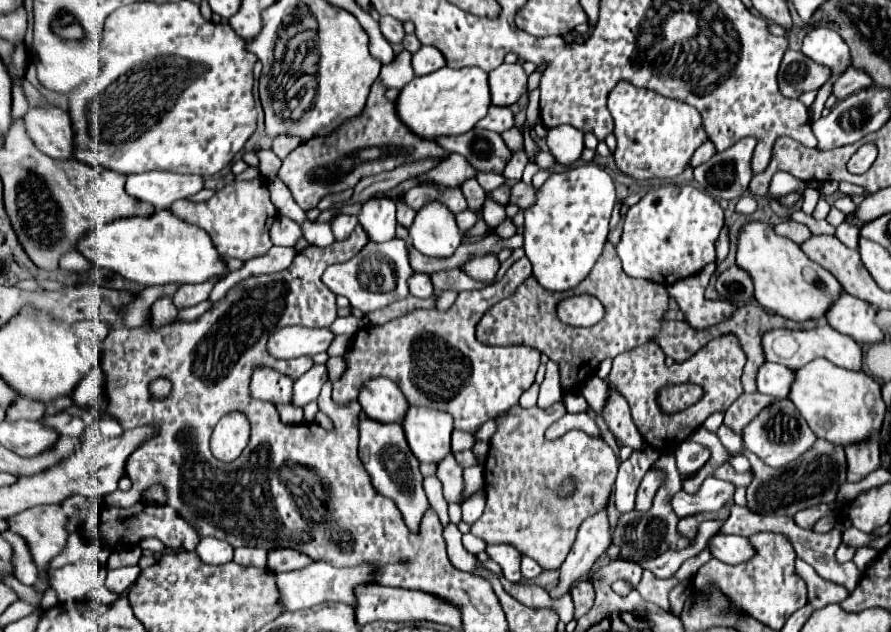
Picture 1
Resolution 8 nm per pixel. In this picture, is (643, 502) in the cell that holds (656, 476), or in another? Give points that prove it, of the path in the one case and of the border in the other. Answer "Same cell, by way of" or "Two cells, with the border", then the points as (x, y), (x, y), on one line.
Same cell, by way of (651, 488)

